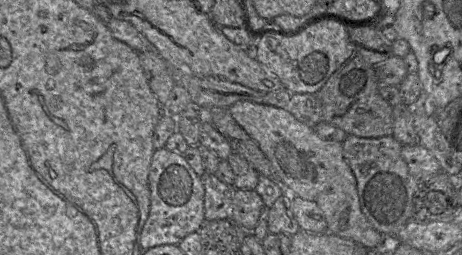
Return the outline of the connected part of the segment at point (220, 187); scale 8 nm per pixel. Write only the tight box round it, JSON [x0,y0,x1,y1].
[201,174,237,221]

